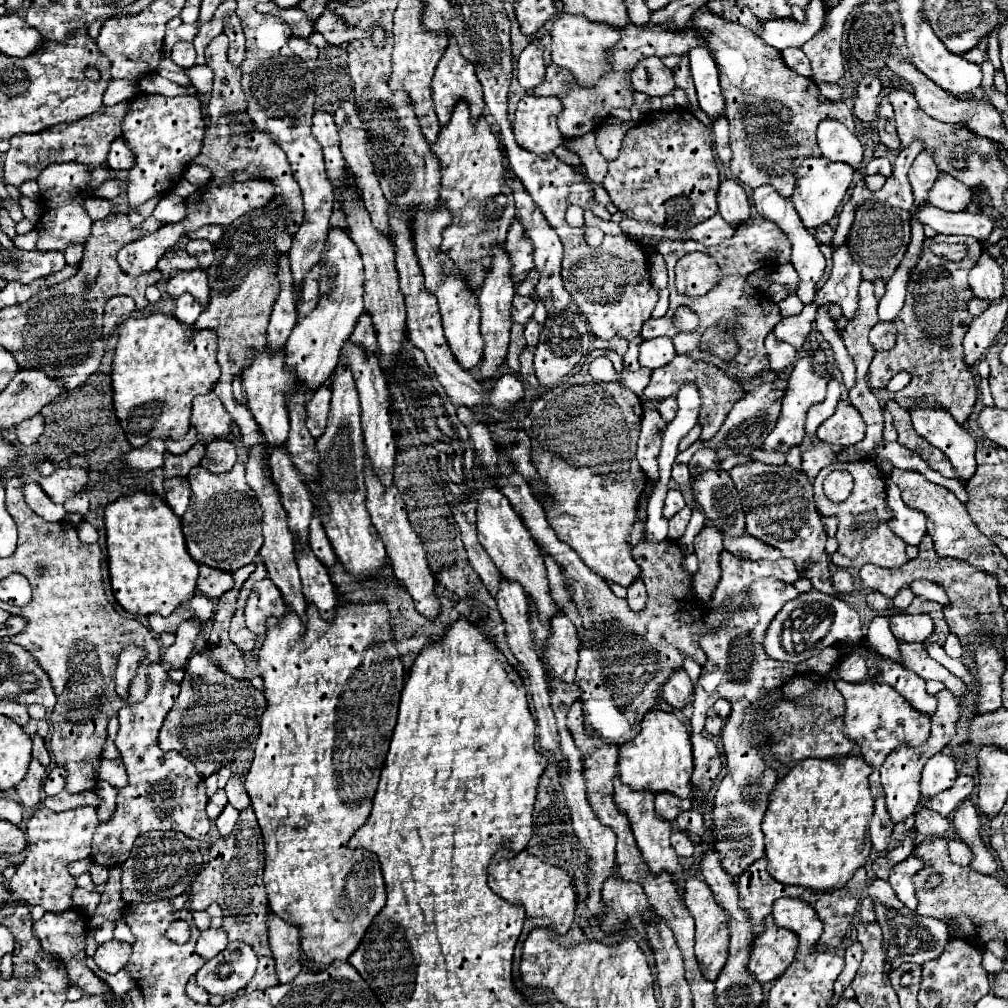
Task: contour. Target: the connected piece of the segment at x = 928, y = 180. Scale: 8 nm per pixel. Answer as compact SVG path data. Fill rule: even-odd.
M922 151L914 159L910 173L908 173L912 191L914 191L914 207L910 209L910 213L916 213L920 207L928 205L928 191L934 185L934 181L938 179L938 173L940 171L938 171L938 165L936 165L932 153Z

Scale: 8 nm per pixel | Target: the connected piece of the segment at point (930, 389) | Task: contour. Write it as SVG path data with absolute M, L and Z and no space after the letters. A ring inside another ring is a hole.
M936 235L934 239L926 239L922 259L908 283L906 303L894 319L894 325L898 329L896 347L886 353L876 353L870 365L870 383L878 389L886 387L892 375L900 371L910 373L910 383L894 395L894 401L902 409L912 409L914 405L934 405L938 409L950 411L958 425L964 425L968 421L976 403L978 389L972 369L966 365L962 353L962 339L968 331L968 325L972 323L972 315L968 313L966 305L974 297L966 281L968 271L974 267L980 255L982 247L972 237ZM932 243L964 243L968 245L968 253L960 263L948 263L928 249Z

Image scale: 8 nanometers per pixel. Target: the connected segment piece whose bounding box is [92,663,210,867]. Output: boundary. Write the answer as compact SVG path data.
M164 663L150 665L150 689L142 703L126 705L118 713L120 729L116 735L116 747L124 759L128 771L128 787L118 791L118 805L114 817L102 823L92 839L92 861L106 867L122 865L138 835L152 829L180 831L190 839L204 839L210 831L210 819L206 815L206 787L204 779L196 773L196 767L176 751L162 751L158 747L158 731L180 693L180 685L168 677Z

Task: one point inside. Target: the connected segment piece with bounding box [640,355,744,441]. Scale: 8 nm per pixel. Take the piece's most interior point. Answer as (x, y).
(717, 394)

